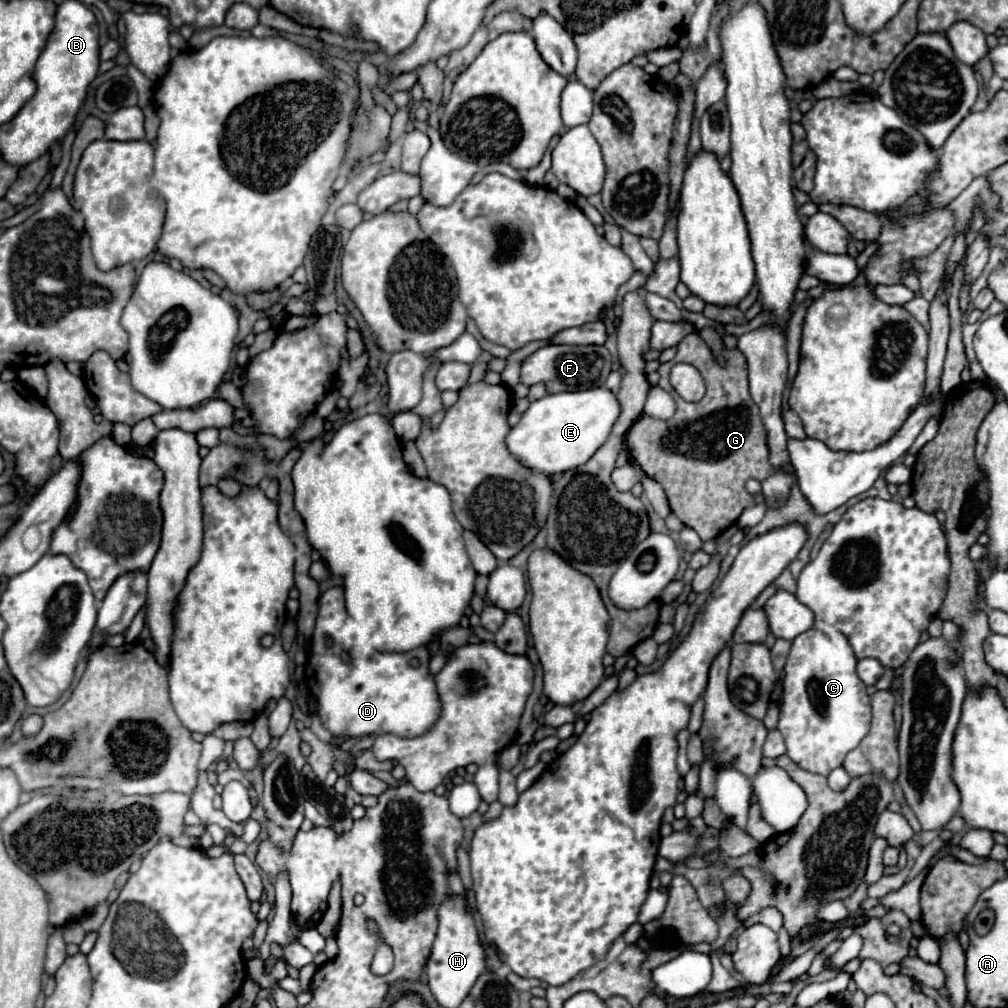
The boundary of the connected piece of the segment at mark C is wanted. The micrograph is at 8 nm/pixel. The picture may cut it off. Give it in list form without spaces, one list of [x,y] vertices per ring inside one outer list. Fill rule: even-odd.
[[[808,629],[792,641],[788,661],[784,667],[784,703],[780,707],[778,731],[786,741],[786,755],[806,771],[828,777],[832,769],[840,767],[848,751],[856,749],[864,735],[870,731],[870,697],[866,685],[856,675],[856,657],[842,633],[832,637]]]

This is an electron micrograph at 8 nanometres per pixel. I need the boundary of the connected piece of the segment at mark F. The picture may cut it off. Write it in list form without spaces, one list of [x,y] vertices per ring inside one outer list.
[[[546,345],[532,353],[522,363],[520,383],[532,387],[536,383],[544,383],[550,395],[562,391],[588,391],[592,387],[602,387],[610,375],[610,353],[606,347],[588,345],[588,347],[572,347],[572,345]]]

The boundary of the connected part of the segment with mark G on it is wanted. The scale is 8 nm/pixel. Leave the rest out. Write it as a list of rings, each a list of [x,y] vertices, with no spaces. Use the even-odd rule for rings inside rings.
[[[690,333],[678,343],[676,357],[662,363],[658,373],[658,387],[672,393],[676,401],[676,415],[668,421],[642,415],[628,429],[626,447],[644,473],[664,487],[672,513],[686,527],[692,527],[702,541],[710,541],[734,525],[746,507],[754,505],[752,495],[744,489],[744,481],[748,477],[768,479],[774,473],[768,435],[762,425],[758,405],[752,401],[748,391],[746,359],[738,349],[726,351],[726,367],[720,367],[714,363],[710,349],[700,335]],[[676,363],[694,365],[702,373],[706,395],[698,403],[684,401],[668,383],[668,373]]]

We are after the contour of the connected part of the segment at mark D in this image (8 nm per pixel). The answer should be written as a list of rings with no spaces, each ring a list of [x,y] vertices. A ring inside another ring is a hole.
[[[330,587],[320,595],[312,651],[306,663],[306,685],[320,705],[318,715],[332,735],[422,735],[440,715],[434,677],[428,675],[430,655],[426,647],[402,655],[380,653],[376,641],[374,619],[354,619],[346,613],[342,587]],[[414,659],[418,665],[412,665]]]

